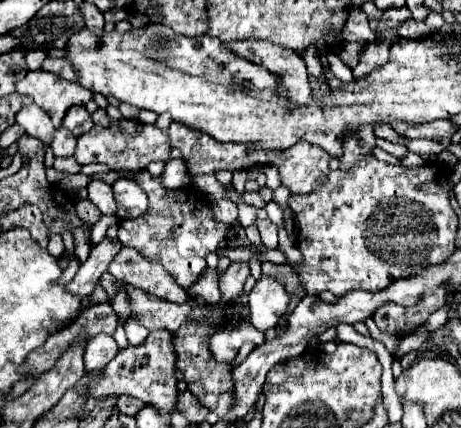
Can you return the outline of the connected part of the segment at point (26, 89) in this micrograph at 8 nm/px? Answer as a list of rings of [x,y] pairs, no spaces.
[[[42,70],[24,76],[16,84],[16,92],[30,96],[40,108],[44,108],[50,114],[56,128],[62,124],[70,106],[88,104],[88,100],[92,100],[90,90],[78,86],[76,82],[62,80],[56,74],[48,74]]]

